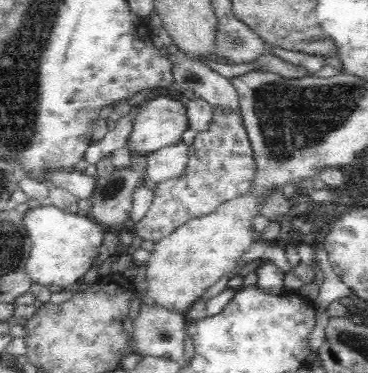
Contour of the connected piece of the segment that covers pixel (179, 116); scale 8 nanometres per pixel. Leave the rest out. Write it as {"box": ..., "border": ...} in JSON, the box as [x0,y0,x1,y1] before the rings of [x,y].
{"box":[126,95,188,155],"border":[[[159,95],[147,102],[142,102],[139,112],[134,118],[133,130],[129,135],[126,146],[139,154],[150,155],[159,148],[173,146],[182,142],[183,132],[188,129],[188,116],[186,106],[178,99]]]}

